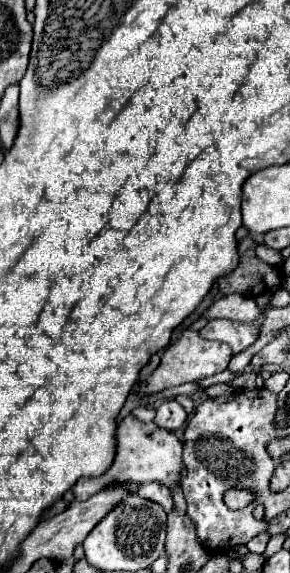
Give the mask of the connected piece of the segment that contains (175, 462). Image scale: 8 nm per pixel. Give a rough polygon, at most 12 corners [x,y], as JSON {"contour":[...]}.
{"contour":[[129,414],[117,456],[99,478],[77,482],[75,500],[109,484],[157,480],[173,490],[183,444]]}

